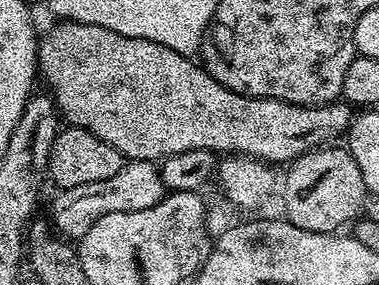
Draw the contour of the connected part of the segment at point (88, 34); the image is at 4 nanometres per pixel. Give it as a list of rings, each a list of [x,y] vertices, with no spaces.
[[[61,20],[59,23],[56,23],[56,26],[49,31],[48,34],[41,36],[38,41],[38,48],[36,50],[36,59],[38,62],[38,73],[48,86],[46,86],[47,92],[50,94],[53,101],[56,103],[56,108],[63,120],[67,122],[69,126],[75,127],[77,129],[85,129],[90,131],[94,135],[98,135],[98,139],[102,139],[102,143],[110,143],[110,147],[114,147],[119,151],[122,156],[129,161],[154,161],[161,162],[165,157],[173,157],[178,155],[182,151],[194,151],[195,149],[210,149],[215,151],[220,155],[243,155],[245,157],[255,157],[257,161],[263,161],[265,163],[273,163],[272,161],[284,161],[283,163],[291,163],[296,160],[297,157],[301,157],[303,153],[311,153],[313,149],[323,146],[325,143],[331,142],[328,141],[331,137],[336,137],[339,135],[347,134],[348,127],[352,123],[352,118],[354,116],[353,106],[347,103],[333,103],[330,105],[295,105],[294,103],[286,103],[285,101],[279,101],[278,99],[270,99],[269,97],[245,97],[243,93],[235,93],[230,91],[225,87],[225,85],[220,85],[214,80],[214,78],[209,75],[204,70],[203,64],[197,63],[191,57],[183,57],[178,55],[178,51],[170,51],[170,47],[162,47],[162,43],[154,43],[150,39],[138,39],[137,37],[127,37],[126,35],[118,35],[118,31],[110,31],[106,27],[98,27],[97,25],[91,25],[90,23],[80,23],[78,21],[65,21]]]

